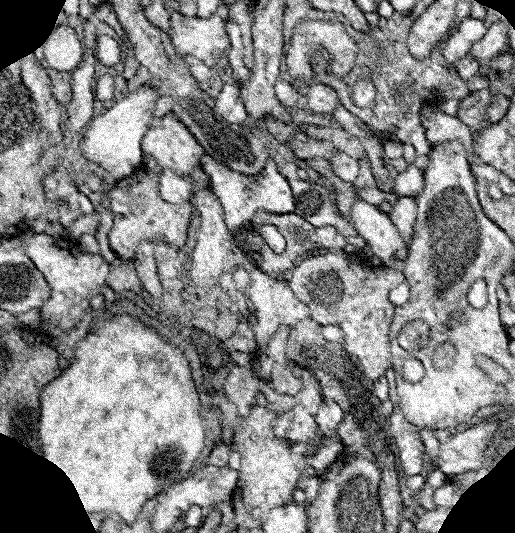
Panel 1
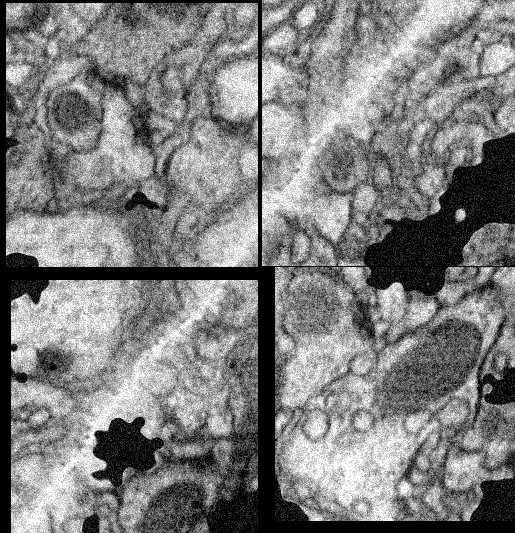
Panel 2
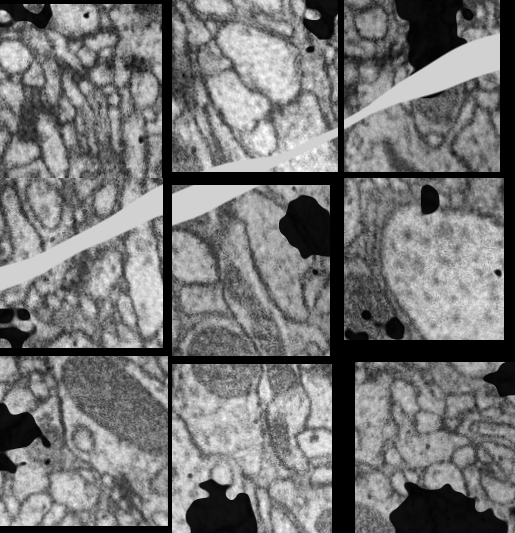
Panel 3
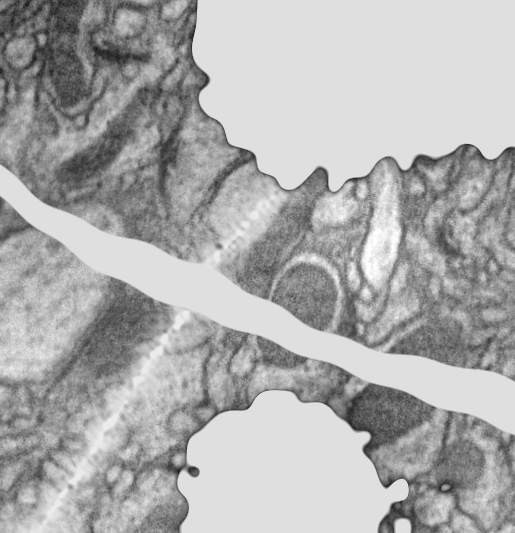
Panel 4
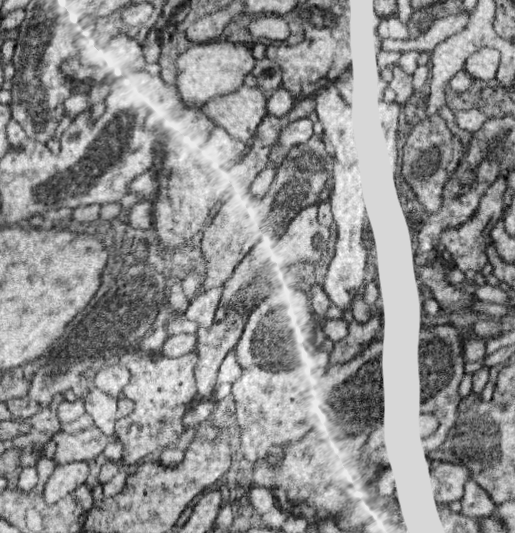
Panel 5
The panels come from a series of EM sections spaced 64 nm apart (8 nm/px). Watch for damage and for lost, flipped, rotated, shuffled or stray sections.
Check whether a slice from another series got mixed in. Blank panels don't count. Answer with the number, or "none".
none

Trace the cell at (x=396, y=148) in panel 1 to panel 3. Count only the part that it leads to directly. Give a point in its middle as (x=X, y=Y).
(x=88, y=310)

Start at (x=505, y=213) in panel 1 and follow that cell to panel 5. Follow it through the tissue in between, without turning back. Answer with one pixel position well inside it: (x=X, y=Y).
(x=491, y=439)

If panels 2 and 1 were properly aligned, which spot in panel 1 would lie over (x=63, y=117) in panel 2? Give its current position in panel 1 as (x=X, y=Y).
(x=7, y=292)

